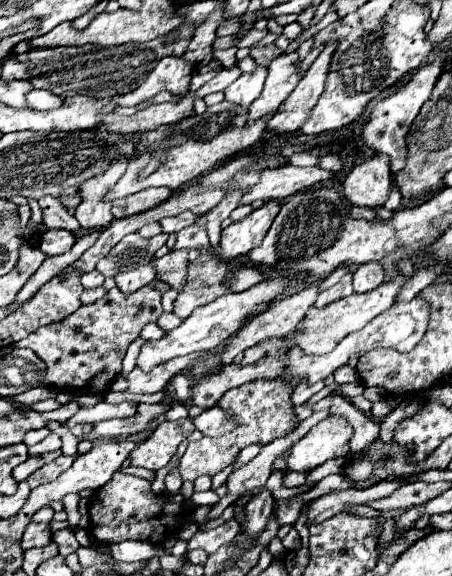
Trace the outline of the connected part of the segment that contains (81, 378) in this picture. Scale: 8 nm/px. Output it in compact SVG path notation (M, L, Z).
M150 281L134 293L122 293L118 287L110 289L100 301L82 305L66 321L50 323L30 333L18 347L32 349L46 363L44 383L48 387L72 393L104 393L108 383L120 373L122 359L128 345L140 335L146 323L152 323L162 313L160 299L168 291L164 281Z

